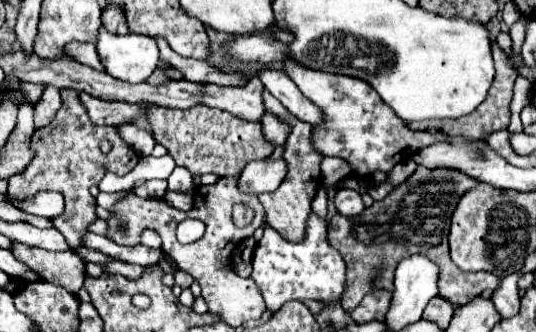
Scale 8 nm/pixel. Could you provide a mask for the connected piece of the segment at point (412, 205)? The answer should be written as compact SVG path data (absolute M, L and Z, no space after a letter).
M418 166L416 172L404 184L392 190L384 200L374 202L360 216L346 218L334 214L328 224L328 242L342 254L346 262L346 288L342 298L344 310L356 308L360 304L360 298L374 288L372 276L378 268L382 268L384 274L376 282L376 286L384 290L394 290L394 270L400 260L412 254L424 254L440 266L440 298L456 306L470 302L486 290L496 290L496 286L500 284L498 276L488 272L464 272L452 262L448 254L448 232L452 212L462 194L472 186L476 186L476 180L468 178L458 170L428 170L424 166Z

